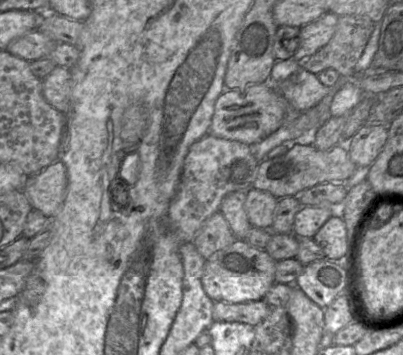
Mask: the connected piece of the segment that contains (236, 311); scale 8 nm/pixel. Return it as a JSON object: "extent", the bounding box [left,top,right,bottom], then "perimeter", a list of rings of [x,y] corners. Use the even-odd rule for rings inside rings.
{"extent":[212,300,271,325],"perimeter":[[[263,300],[244,303],[214,302],[212,310],[213,322],[240,322],[252,325],[261,323],[270,313],[271,307]]]}

